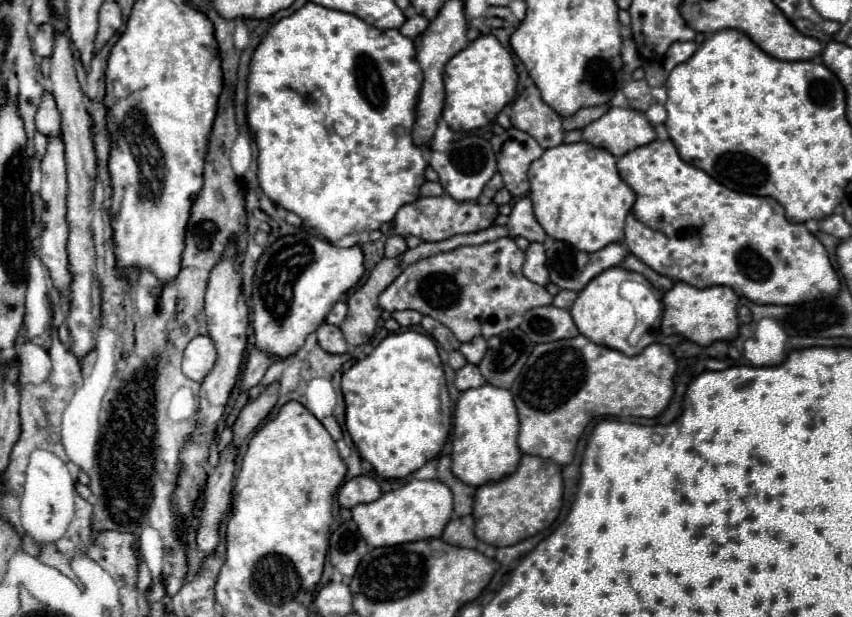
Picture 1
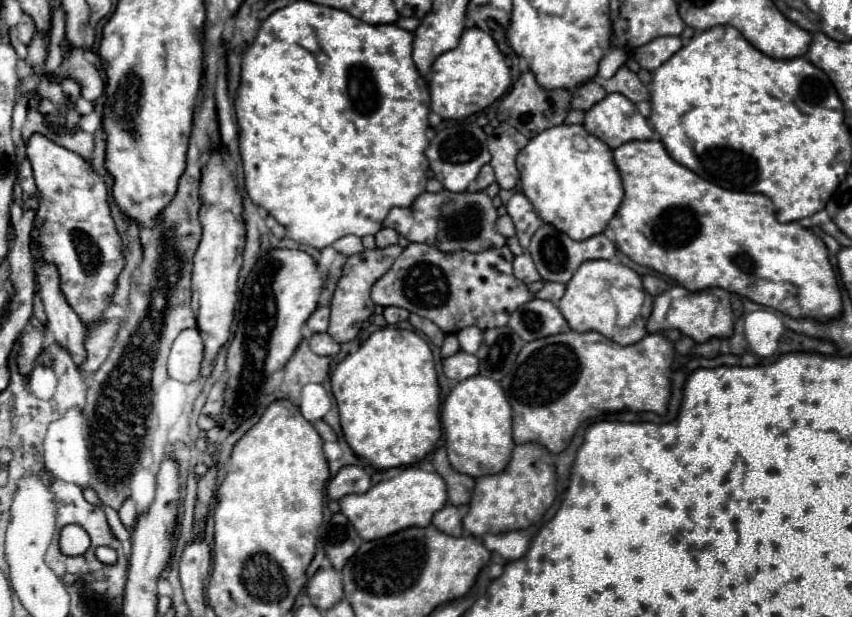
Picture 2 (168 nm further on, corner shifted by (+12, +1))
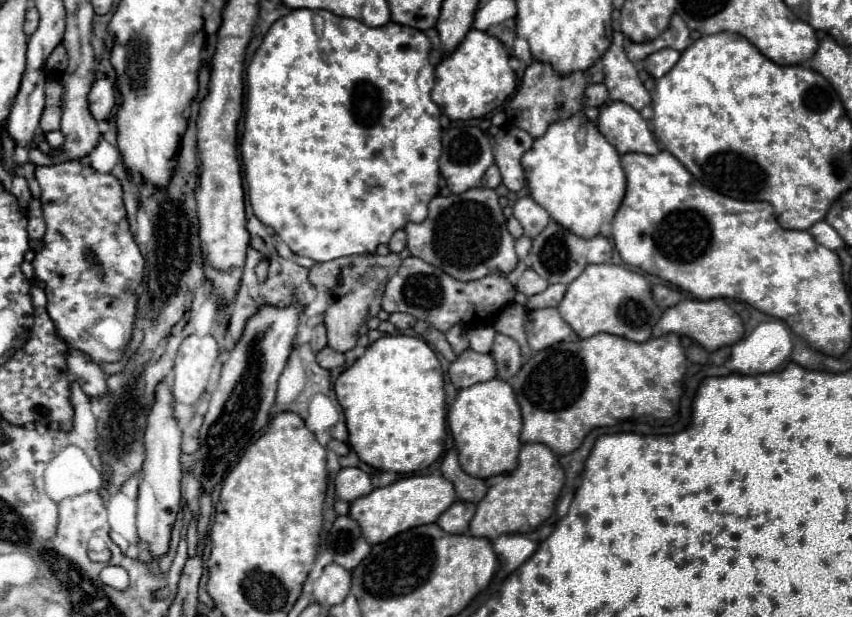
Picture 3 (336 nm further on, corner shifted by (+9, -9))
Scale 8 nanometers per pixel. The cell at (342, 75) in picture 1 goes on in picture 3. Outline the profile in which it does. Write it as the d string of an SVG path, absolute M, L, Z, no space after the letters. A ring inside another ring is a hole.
M295 9L277 19L267 31L261 47L255 51L246 70L246 105L241 159L243 175L249 183L249 201L257 219L269 225L293 253L311 257L313 261L333 261L345 255L371 255L381 243L389 243L397 229L407 223L419 223L427 217L429 201L439 193L439 153L441 153L441 113L431 101L431 89L435 83L435 67L429 59L431 43L419 29L407 29L405 25L389 23L385 27L367 27L357 19L337 17L329 11Z

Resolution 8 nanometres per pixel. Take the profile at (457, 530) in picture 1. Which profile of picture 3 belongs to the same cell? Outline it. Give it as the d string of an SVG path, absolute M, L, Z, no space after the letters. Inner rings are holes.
M457 501L445 513L439 515L437 525L451 535L465 535L465 533L469 533L469 523L471 523L473 515L475 515L473 503Z

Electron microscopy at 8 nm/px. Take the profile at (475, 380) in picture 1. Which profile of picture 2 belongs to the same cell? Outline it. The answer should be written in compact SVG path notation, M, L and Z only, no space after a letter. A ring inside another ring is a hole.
M458 351L458 353L454 353L454 355L444 359L442 369L444 369L444 375L448 379L464 381L464 379L468 379L468 377L478 373L478 359L476 359L476 355Z

